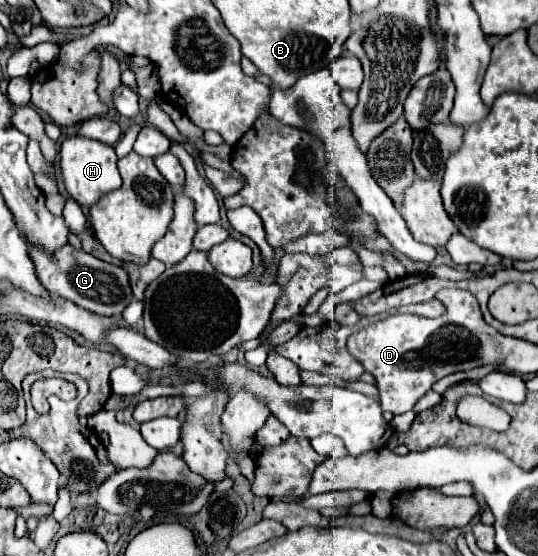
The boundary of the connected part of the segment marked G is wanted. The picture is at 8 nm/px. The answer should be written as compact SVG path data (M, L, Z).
M32 242L28 244L28 252L30 258L34 260L38 280L48 292L68 298L78 306L88 308L90 312L96 312L100 316L120 316L126 310L126 306L134 300L130 278L124 268L102 262L84 250L74 248L70 242L64 244L60 250L56 250L52 256L48 256L42 248L38 248Z

